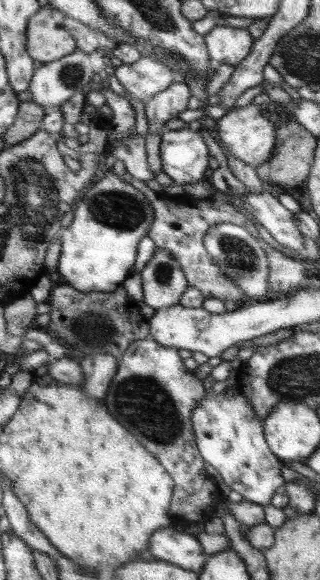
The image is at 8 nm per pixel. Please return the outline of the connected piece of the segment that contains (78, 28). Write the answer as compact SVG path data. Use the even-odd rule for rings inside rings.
M68 17L64 20L63 26L76 38L78 48L88 54L96 52L96 50L103 50L106 53L106 60L108 60L108 58L113 56L111 53L112 49L118 46L112 38L104 36L101 32L86 26L79 20Z

